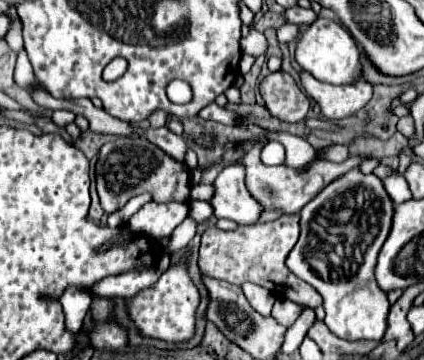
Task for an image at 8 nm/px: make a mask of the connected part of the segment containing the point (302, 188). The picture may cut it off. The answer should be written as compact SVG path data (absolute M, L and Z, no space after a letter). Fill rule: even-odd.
M244 140L238 146L252 146L248 152L244 152L234 164L242 164L246 168L246 188L250 190L250 196L254 196L254 200L258 200L258 204L262 204L262 210L280 210L284 214L296 214L304 208L306 202L310 202L322 188L326 188L332 180L336 180L338 176L346 174L350 168L354 168L356 164L361 164L364 157L354 155L352 158L336 164L336 162L328 162L328 160L318 160L314 158L308 166L306 172L302 172L302 168L290 168L286 164L280 166L266 166L260 160L260 152L264 148L262 140Z

